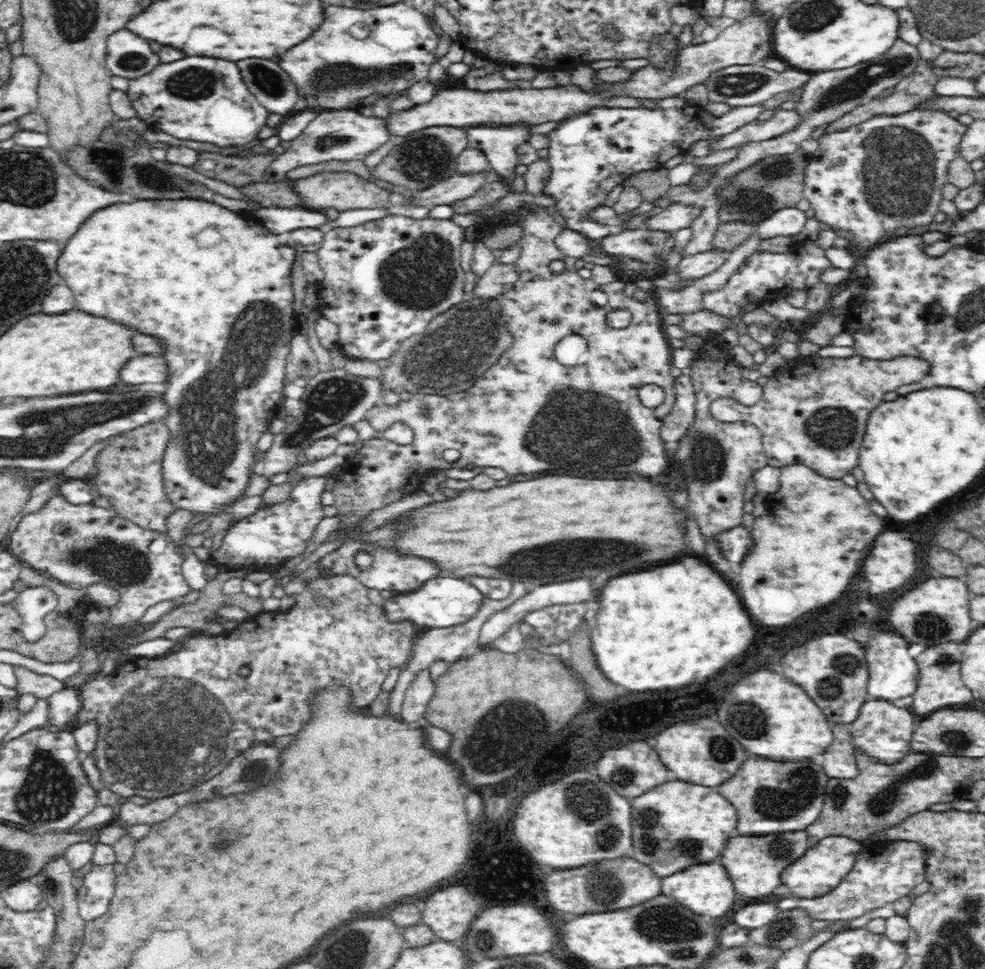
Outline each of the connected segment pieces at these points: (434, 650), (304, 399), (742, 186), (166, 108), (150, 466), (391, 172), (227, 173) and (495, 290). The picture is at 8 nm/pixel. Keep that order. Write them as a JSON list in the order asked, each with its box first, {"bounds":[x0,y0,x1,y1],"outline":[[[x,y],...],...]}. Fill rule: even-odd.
[{"bounds":[384,582,527,718],"outline":[[[512,582],[512,588],[508,597],[502,600],[492,600],[486,598],[486,602],[484,602],[484,606],[480,608],[478,614],[476,614],[474,618],[470,618],[468,622],[464,622],[462,625],[444,627],[441,629],[427,628],[427,631],[415,640],[415,645],[413,646],[414,656],[412,656],[412,660],[408,662],[406,670],[402,670],[397,676],[398,682],[396,682],[396,686],[394,686],[394,689],[390,692],[390,698],[388,698],[388,708],[386,708],[384,715],[388,718],[400,718],[402,701],[405,698],[408,688],[415,682],[417,677],[422,672],[429,671],[434,662],[442,662],[442,660],[444,660],[446,663],[452,664],[455,660],[459,660],[464,653],[464,650],[471,644],[477,642],[482,623],[493,612],[503,610],[524,596],[526,594],[526,587],[527,585],[522,582]]]},{"bounds":[251,368,385,479],"outline":[[[336,368],[326,372],[320,371],[308,379],[301,396],[300,411],[294,416],[292,423],[286,423],[284,432],[273,434],[270,448],[260,460],[251,465],[251,475],[270,479],[276,474],[286,474],[298,467],[300,454],[308,450],[316,440],[334,437],[344,426],[353,426],[364,420],[366,413],[381,402],[385,394],[382,379],[352,376],[344,368]]]},{"bounds":[714,149,808,224],"outline":[[[801,149],[786,156],[764,157],[759,163],[739,170],[736,176],[728,178],[728,182],[716,191],[714,202],[720,205],[718,210],[720,222],[748,224],[768,218],[780,210],[795,208],[804,197],[804,174],[807,164],[808,155]]]},{"bounds":[126,56,270,148],"outline":[[[186,56],[178,62],[157,64],[148,74],[134,80],[129,79],[126,94],[134,105],[138,118],[144,120],[150,129],[166,132],[180,140],[208,142],[222,148],[250,144],[258,138],[260,130],[268,126],[270,116],[270,111],[258,101],[256,94],[244,82],[236,62],[228,62],[222,58]]]},{"bounds":[95,421,179,534],"outline":[[[163,421],[148,423],[126,432],[124,438],[104,446],[96,457],[98,476],[95,482],[100,496],[110,502],[111,508],[121,517],[135,522],[146,530],[166,534],[168,518],[179,508],[166,493],[162,465],[170,442],[170,429]]]},{"bounds":[370,127,468,192],"outline":[[[426,127],[406,135],[404,141],[396,144],[387,156],[375,167],[370,167],[370,170],[376,179],[386,180],[392,185],[412,192],[422,192],[422,190],[431,188],[454,176],[457,173],[458,155],[468,146],[463,128]]]},{"bounds":[192,154,272,186],"outline":[[[200,154],[198,162],[192,166],[204,176],[224,180],[234,186],[246,186],[258,182],[266,168],[272,164],[272,158],[265,154],[254,154],[254,158],[236,158],[232,155]]]},{"bounds":[473,262,516,298],"outline":[[[495,262],[478,280],[473,294],[484,298],[499,296],[511,289],[516,274],[511,264]]]}]

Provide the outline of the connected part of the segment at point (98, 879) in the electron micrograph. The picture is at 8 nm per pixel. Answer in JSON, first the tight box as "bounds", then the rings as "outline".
{"bounds":[78,864,116,921],"outline":[[[113,864],[93,865],[83,876],[83,884],[78,888],[79,915],[85,921],[96,920],[108,910],[110,898],[115,892],[116,872]]]}

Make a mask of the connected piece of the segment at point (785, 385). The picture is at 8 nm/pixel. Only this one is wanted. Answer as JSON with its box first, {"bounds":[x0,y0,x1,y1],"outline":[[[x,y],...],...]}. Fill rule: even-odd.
{"bounds":[710,355,930,479],"outline":[[[860,355],[850,358],[807,357],[800,362],[788,361],[776,370],[763,386],[762,400],[754,406],[744,406],[731,398],[717,398],[710,405],[710,412],[718,422],[751,422],[762,433],[767,464],[774,468],[788,465],[806,465],[821,476],[842,479],[858,466],[859,449],[864,444],[868,416],[882,402],[884,394],[898,392],[902,386],[925,382],[930,368],[927,362],[911,356],[894,360],[877,361]]]}

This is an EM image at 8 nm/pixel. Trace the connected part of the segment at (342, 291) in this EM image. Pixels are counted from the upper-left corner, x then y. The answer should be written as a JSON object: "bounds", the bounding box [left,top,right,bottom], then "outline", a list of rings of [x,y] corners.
{"bounds":[315,215,467,360],"outline":[[[389,215],[387,218],[358,226],[326,229],[324,236],[324,245],[317,251],[317,254],[319,265],[325,276],[322,280],[322,290],[318,290],[319,299],[315,309],[321,313],[324,319],[338,327],[338,346],[346,356],[350,356],[350,359],[390,360],[404,340],[423,333],[424,329],[438,314],[443,314],[457,302],[467,299],[463,290],[465,271],[460,266],[461,245],[465,241],[464,228],[455,224],[452,220],[435,220],[432,218],[414,220],[414,218]]]}

